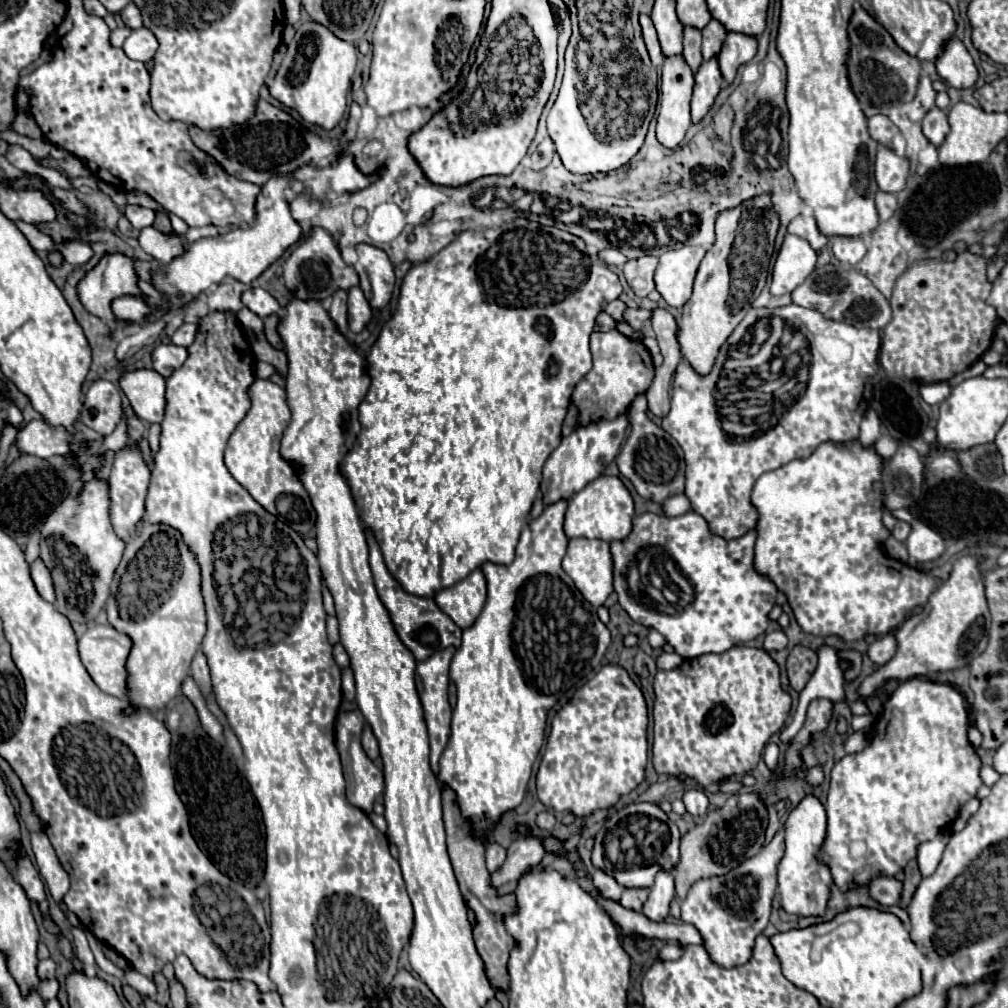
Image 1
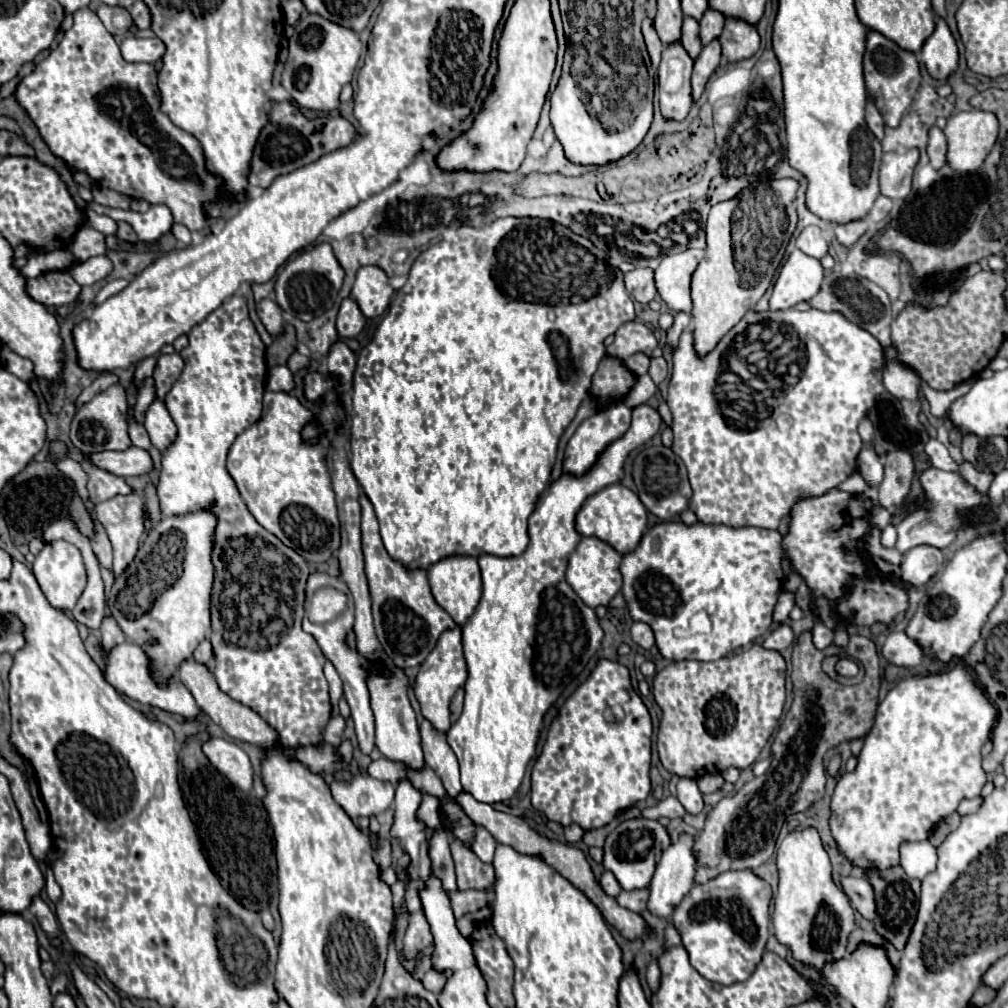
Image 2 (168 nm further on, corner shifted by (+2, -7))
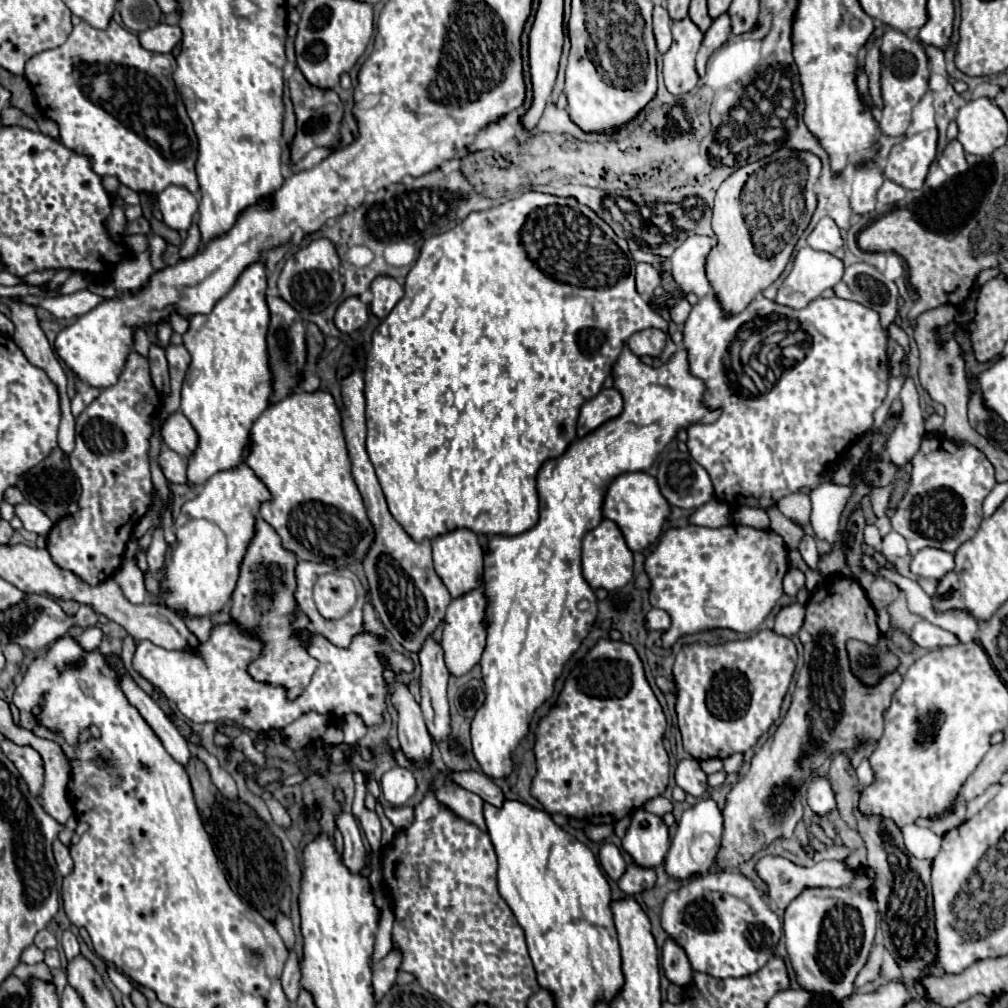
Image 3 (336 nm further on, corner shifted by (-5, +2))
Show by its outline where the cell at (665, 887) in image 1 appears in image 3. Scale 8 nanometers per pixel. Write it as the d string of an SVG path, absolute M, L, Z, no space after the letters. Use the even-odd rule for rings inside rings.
M704 798L690 810L682 814L682 820L678 822L676 836L672 838L672 846L666 854L664 860L664 870L672 880L688 880L696 874L704 874L712 868L716 852L720 850L720 840L722 840L722 816L720 808L716 806L714 800Z

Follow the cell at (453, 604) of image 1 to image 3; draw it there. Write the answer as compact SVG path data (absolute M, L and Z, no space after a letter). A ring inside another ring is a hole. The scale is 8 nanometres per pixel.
M460 528L460 530L454 530L454 532L434 538L432 540L432 554L434 554L434 570L440 576L440 580L444 582L444 586L448 588L452 598L460 598L482 584L480 574L482 574L484 554L482 554L482 544L472 530Z

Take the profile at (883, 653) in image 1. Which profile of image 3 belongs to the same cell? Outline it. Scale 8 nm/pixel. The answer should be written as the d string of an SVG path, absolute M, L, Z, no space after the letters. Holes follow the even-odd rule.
M922 620L922 622L914 624L914 628L910 632L910 640L916 646L926 648L926 650L934 650L934 648L958 644L958 638L952 632L942 630L940 626L936 626L936 624L928 622L928 620Z

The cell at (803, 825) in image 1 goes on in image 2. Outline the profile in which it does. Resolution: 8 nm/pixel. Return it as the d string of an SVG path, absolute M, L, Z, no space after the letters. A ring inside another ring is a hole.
M803 829L803 831L793 831L791 835L787 835L777 851L777 867L779 867L779 891L777 891L775 907L771 915L777 941L791 949L793 959L817 971L821 971L827 963L847 957L849 953L847 939L851 931L855 929L855 909L851 907L847 895L831 879L831 863L821 845L819 833L815 829Z

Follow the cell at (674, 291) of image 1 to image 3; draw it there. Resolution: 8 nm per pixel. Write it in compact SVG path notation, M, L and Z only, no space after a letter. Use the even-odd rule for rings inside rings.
M688 236L672 254L672 278L686 294L696 294L700 300L712 292L708 278L704 274L704 260L716 238L708 236Z

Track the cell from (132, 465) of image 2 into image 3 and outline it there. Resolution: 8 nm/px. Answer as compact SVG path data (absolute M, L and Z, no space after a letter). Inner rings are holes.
M168 446L160 450L158 454L158 464L162 468L162 472L166 474L166 478L170 482L178 482L178 484L186 484L186 458L178 456L176 452L172 452Z

